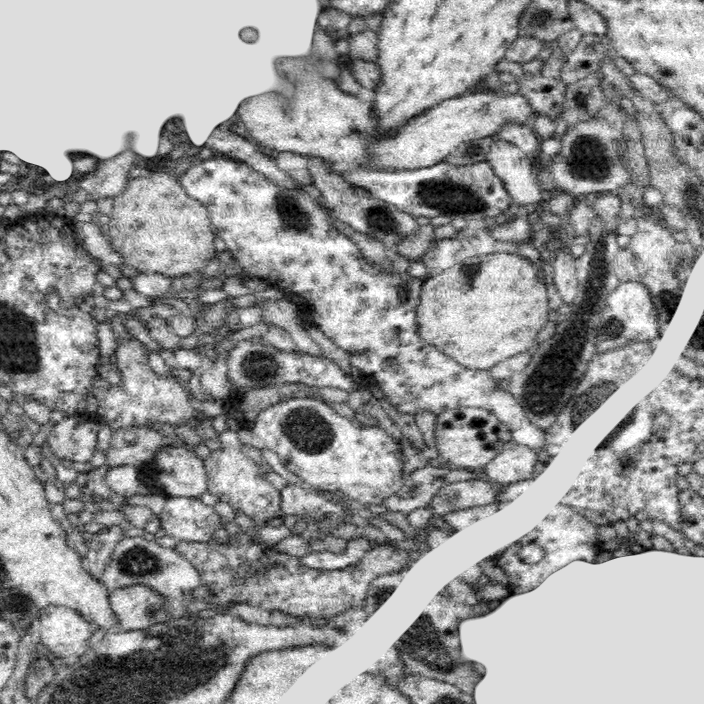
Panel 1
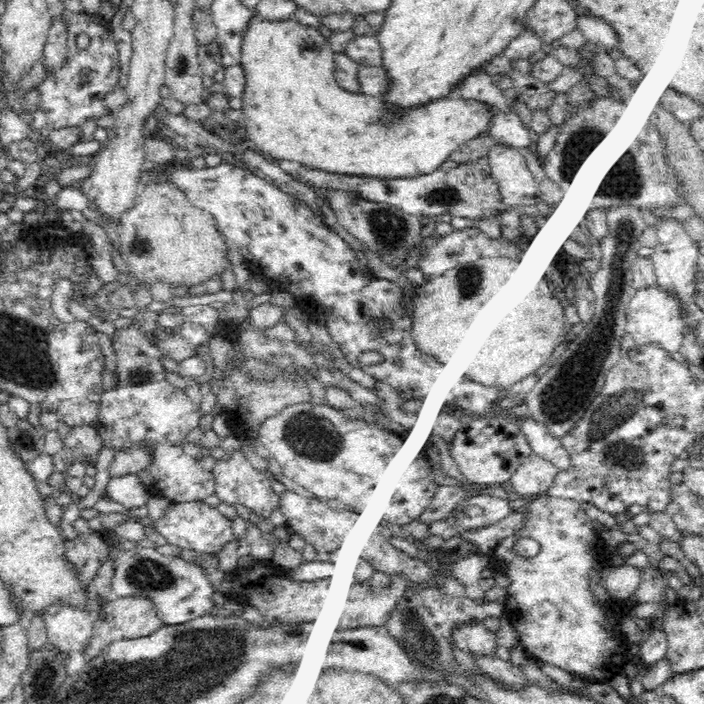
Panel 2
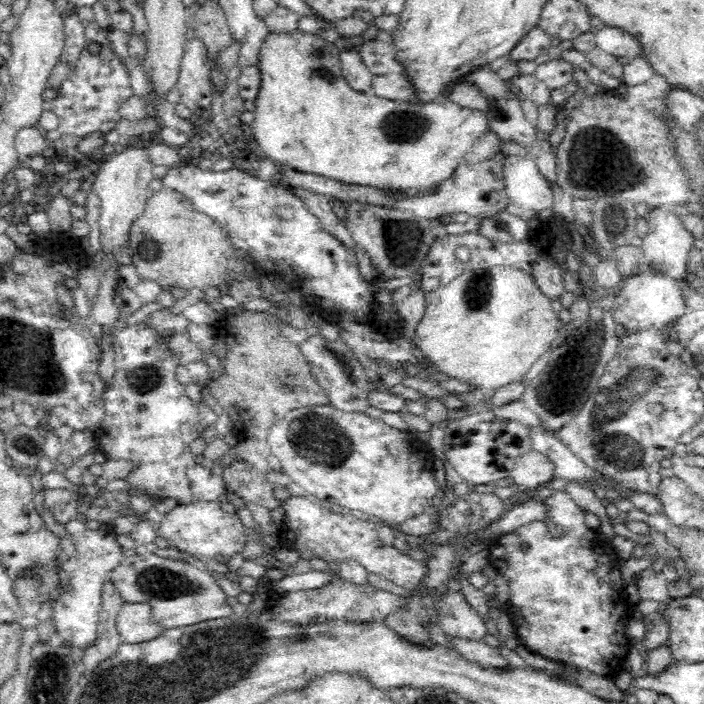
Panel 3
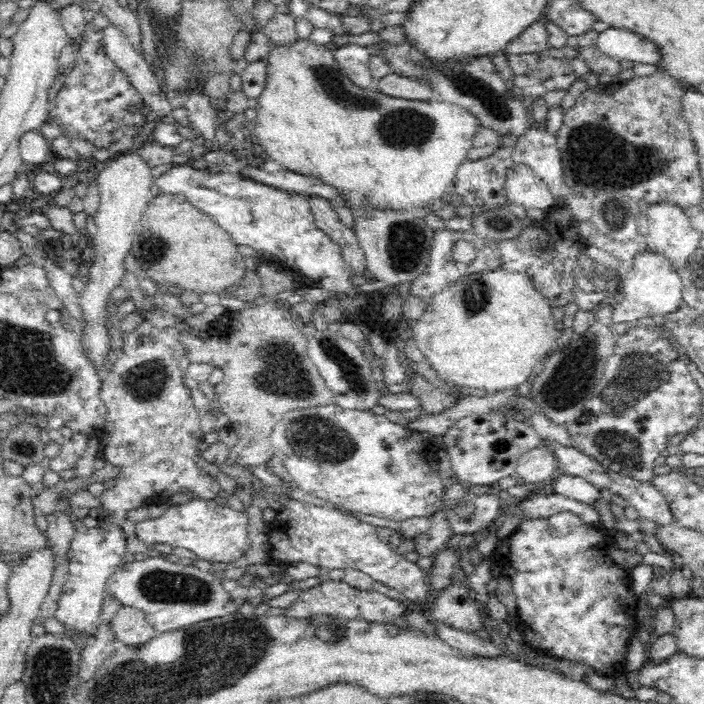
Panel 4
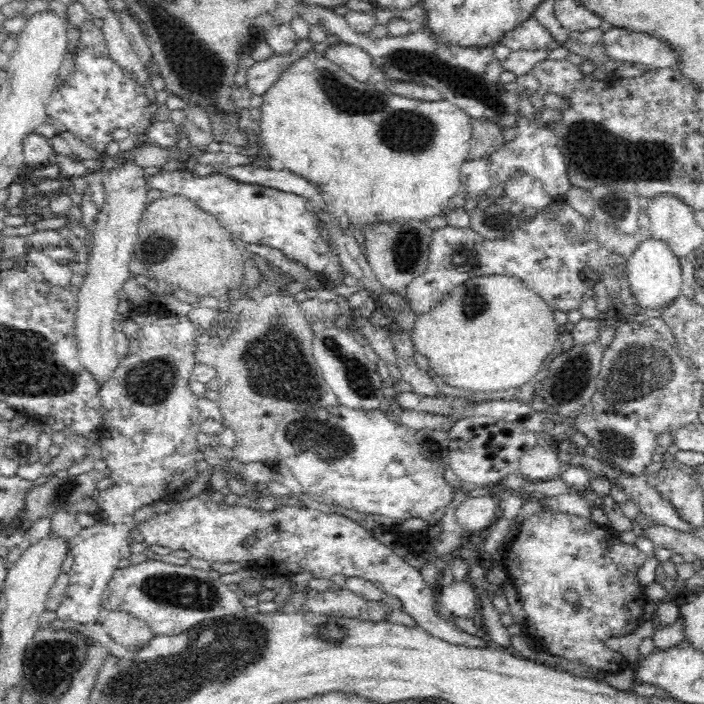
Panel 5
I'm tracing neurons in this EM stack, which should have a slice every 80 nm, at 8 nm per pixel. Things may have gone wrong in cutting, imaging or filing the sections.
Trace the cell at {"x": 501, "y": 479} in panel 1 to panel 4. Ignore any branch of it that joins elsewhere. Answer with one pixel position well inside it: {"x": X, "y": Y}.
{"x": 537, "y": 466}

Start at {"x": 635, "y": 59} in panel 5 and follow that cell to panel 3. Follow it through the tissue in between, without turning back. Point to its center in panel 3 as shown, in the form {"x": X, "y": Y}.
{"x": 618, "y": 42}

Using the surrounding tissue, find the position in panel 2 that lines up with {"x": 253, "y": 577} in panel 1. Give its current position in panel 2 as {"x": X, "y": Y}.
{"x": 258, "y": 584}

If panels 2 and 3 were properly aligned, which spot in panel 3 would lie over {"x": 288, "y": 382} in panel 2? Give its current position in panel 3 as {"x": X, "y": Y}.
{"x": 294, "y": 385}

